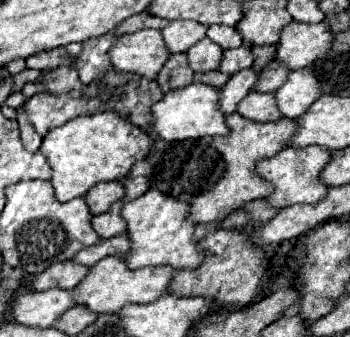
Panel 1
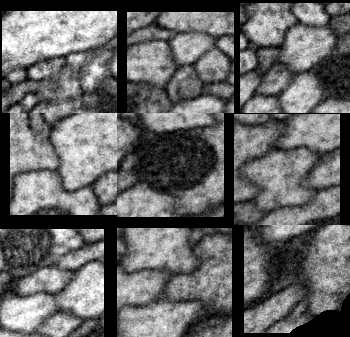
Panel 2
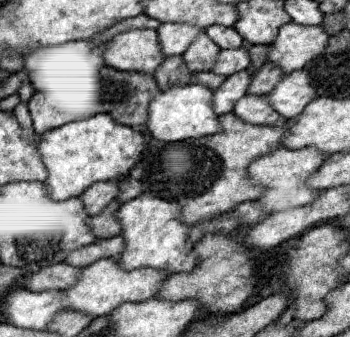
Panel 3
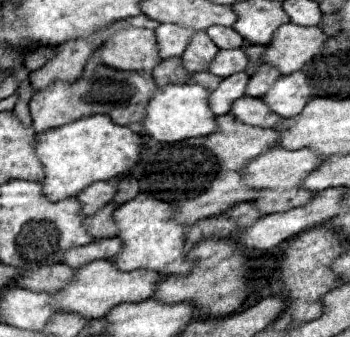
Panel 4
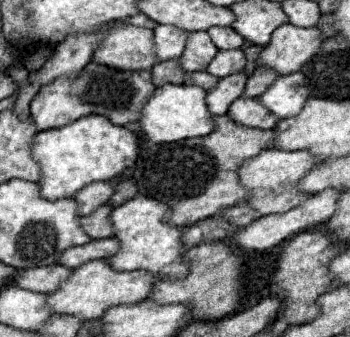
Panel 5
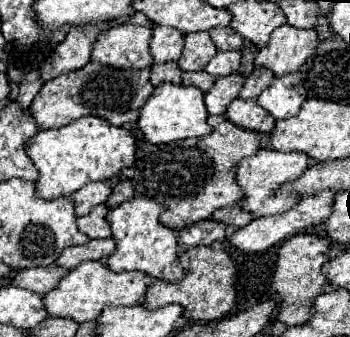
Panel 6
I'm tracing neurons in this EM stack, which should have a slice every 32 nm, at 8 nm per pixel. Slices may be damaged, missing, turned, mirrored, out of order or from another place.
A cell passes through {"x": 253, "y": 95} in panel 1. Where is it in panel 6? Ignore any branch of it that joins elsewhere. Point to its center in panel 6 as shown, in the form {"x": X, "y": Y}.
{"x": 244, "y": 114}

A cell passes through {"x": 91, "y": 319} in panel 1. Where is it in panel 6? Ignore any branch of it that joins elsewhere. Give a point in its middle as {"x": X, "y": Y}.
{"x": 56, "y": 331}

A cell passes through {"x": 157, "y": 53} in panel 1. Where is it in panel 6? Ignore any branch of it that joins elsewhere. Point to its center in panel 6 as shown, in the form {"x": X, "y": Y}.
{"x": 122, "y": 47}

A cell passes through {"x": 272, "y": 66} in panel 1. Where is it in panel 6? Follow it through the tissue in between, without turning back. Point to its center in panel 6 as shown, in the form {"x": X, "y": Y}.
{"x": 255, "y": 84}

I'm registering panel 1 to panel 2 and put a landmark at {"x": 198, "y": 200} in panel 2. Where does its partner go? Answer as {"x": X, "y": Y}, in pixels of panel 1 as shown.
{"x": 208, "y": 208}

